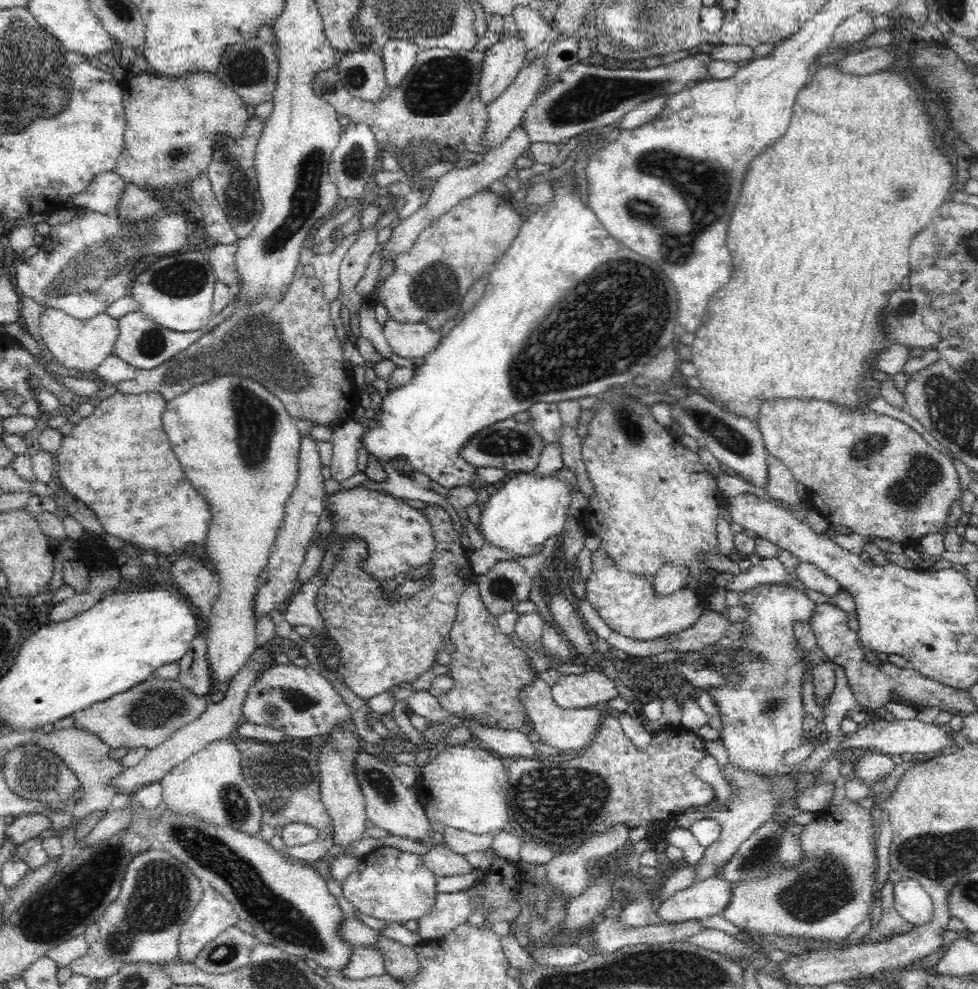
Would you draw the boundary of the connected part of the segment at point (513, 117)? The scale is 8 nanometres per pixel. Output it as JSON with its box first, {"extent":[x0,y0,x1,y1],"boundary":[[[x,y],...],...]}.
{"extent":[484,57,545,149],"boundary":[[[541,57],[532,65],[525,64],[514,82],[487,106],[488,128],[484,133],[486,147],[496,149],[508,139],[515,127],[520,127],[523,115],[538,94],[544,78],[545,59]]]}

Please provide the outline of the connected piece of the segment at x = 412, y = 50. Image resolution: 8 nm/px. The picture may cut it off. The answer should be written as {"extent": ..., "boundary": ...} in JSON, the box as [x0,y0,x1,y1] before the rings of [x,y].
{"extent":[379,39,420,89],"boundary":[[[406,39],[386,40],[386,44],[380,46],[379,50],[385,64],[387,86],[395,89],[415,65],[420,50]]]}

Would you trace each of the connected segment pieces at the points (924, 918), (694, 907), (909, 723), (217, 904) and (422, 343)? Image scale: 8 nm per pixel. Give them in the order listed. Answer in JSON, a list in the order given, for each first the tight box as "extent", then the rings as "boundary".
[{"extent":[893,879,933,927],"boundary":[[[901,879],[893,886],[894,907],[898,914],[915,927],[931,921],[933,900],[926,889],[913,879]]]},{"extent":[655,876,731,924],"boundary":[[[716,876],[685,885],[661,902],[655,916],[659,917],[659,924],[674,924],[720,915],[730,902],[731,889],[730,883]]]},{"extent":[840,717,952,755],"boundary":[[[882,717],[869,718],[861,729],[856,733],[850,733],[842,740],[840,749],[863,748],[870,751],[877,751],[884,755],[893,754],[928,754],[948,748],[952,742],[947,733],[935,726],[934,723],[927,723],[919,719],[897,719],[894,721],[884,720]]]},{"extent":[177,887,238,963],"boundary":[[[212,887],[204,891],[196,908],[180,929],[177,961],[194,963],[199,951],[238,920],[232,905],[220,893]]]},{"extent":[383,316,442,359],"boundary":[[[388,316],[383,333],[392,350],[402,358],[421,359],[434,350],[442,334],[425,323],[402,323]]]}]

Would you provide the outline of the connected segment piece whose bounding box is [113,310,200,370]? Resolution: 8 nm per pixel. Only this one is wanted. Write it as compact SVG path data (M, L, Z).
M139 310L126 314L117 321L119 322L119 333L115 339L113 354L140 370L152 370L154 367L160 366L194 344L194 338L200 338L198 332L182 334L182 332L160 326Z

